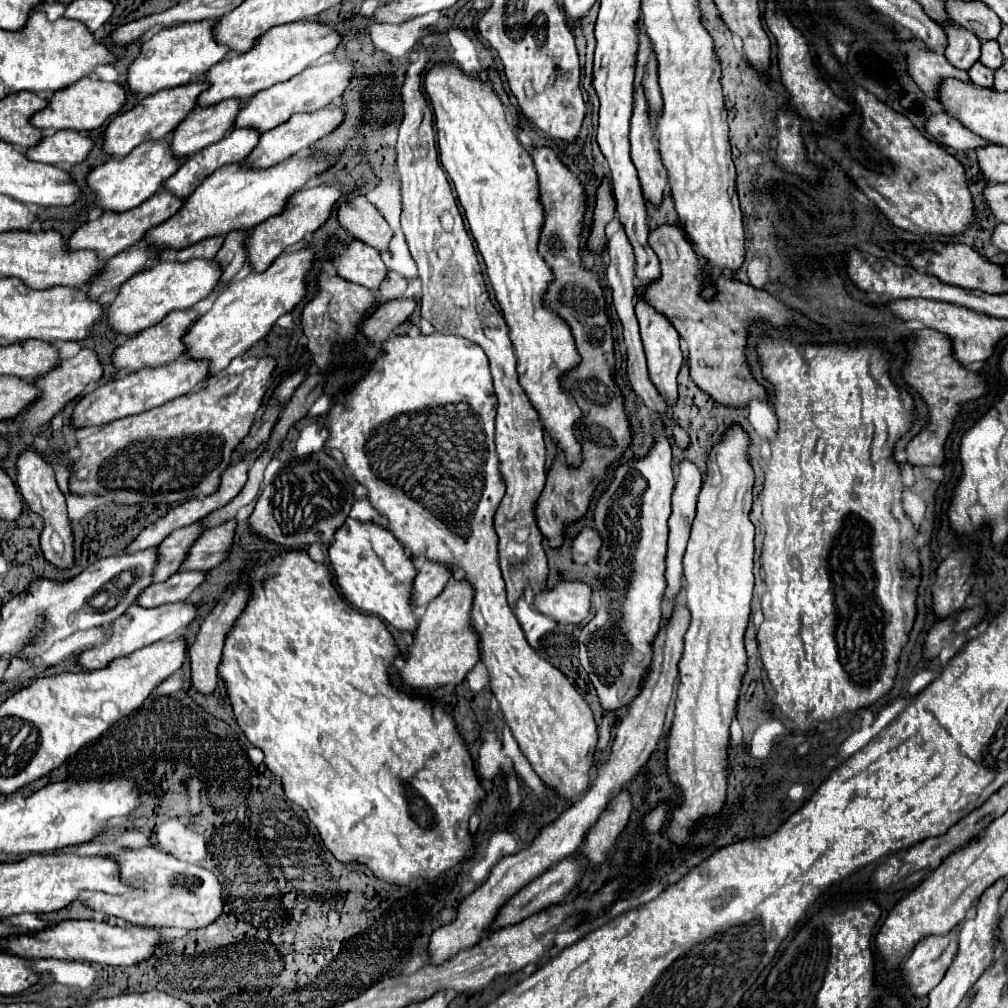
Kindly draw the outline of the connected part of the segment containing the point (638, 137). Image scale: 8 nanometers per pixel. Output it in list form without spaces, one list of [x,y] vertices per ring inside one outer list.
[[[640,84],[634,88],[634,112],[630,118],[630,144],[632,160],[644,190],[644,198],[652,204],[662,202],[662,192],[668,186],[668,172],[662,164],[660,152],[654,144],[654,130],[650,124],[648,100]]]

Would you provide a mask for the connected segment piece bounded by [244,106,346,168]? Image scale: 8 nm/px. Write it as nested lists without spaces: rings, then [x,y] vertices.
[[[332,106],[332,108],[322,108],[310,114],[296,114],[292,116],[288,122],[264,132],[260,136],[258,146],[252,150],[252,154],[244,160],[244,166],[256,166],[256,168],[270,168],[272,164],[278,164],[280,160],[288,160],[288,156],[296,156],[296,154],[304,154],[314,142],[318,142],[320,138],[324,138],[326,134],[334,132],[342,122],[344,122],[346,112],[340,106]]]

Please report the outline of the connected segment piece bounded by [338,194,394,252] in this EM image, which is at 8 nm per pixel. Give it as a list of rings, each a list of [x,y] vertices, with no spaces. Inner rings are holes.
[[[360,194],[352,202],[342,202],[338,208],[338,220],[356,240],[376,248],[378,252],[390,252],[394,230],[388,226],[376,206],[366,200],[366,196]]]

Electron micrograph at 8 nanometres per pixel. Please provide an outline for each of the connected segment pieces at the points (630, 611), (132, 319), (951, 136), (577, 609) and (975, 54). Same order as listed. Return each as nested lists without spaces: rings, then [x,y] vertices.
[[[660,426],[654,430],[656,442],[644,460],[622,462],[616,470],[616,478],[608,492],[600,498],[594,510],[594,528],[600,532],[604,546],[598,562],[598,580],[594,586],[592,600],[596,602],[594,618],[582,628],[578,638],[580,664],[590,676],[596,688],[600,706],[604,712],[630,706],[640,694],[642,682],[652,662],[652,640],[660,630],[660,600],[664,594],[664,568],[666,568],[666,542],[668,542],[668,518],[670,518],[670,496],[674,488],[674,474],[670,468],[672,452],[670,438]]]
[[[196,258],[188,262],[178,262],[178,260],[162,260],[156,266],[138,272],[128,280],[120,290],[116,292],[116,300],[108,308],[108,320],[110,326],[120,332],[120,334],[136,334],[144,328],[150,328],[164,320],[166,314],[172,310],[186,310],[192,308],[196,302],[204,300],[210,296],[216,286],[220,284],[220,274],[222,266],[216,258],[206,260],[206,258]]]
[[[946,112],[934,114],[928,120],[926,130],[934,136],[936,142],[940,142],[948,148],[954,148],[956,152],[968,152],[968,150],[978,150],[978,148],[988,146],[988,142],[984,138],[970,132],[960,120],[956,120],[954,116],[950,116]]]
[[[560,582],[554,590],[536,594],[536,610],[560,624],[580,624],[590,612],[592,588],[584,582]]]
[[[958,24],[946,28],[946,32],[948,32],[948,46],[944,50],[946,60],[960,70],[970,70],[980,58],[980,40]]]

